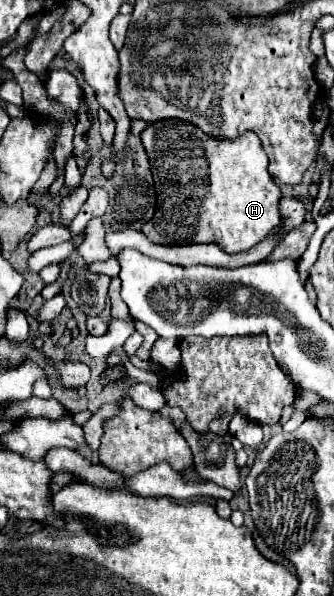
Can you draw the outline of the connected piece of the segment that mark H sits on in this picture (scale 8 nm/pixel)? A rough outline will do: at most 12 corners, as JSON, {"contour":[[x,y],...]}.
{"contour":[[147,124],[151,242],[227,254],[281,222],[257,134]]}

